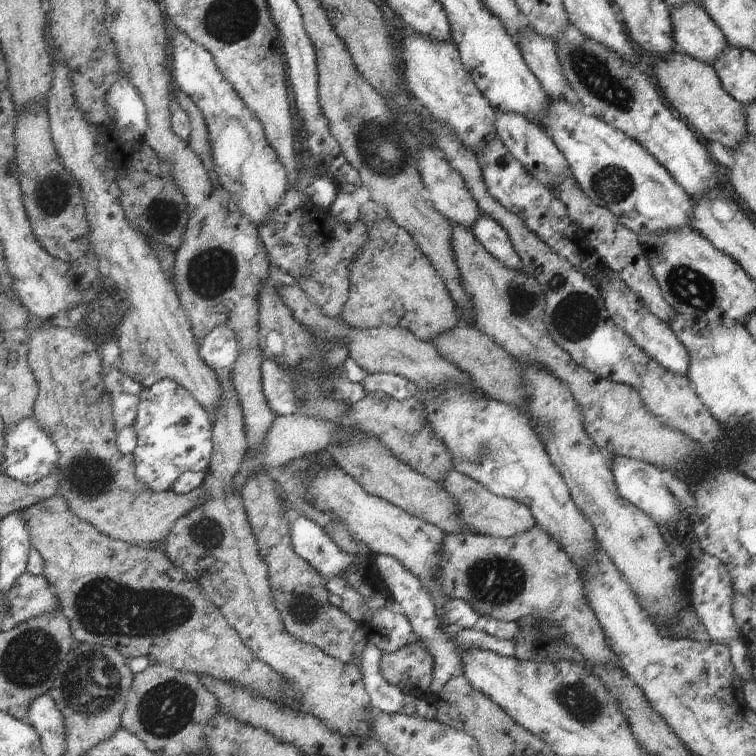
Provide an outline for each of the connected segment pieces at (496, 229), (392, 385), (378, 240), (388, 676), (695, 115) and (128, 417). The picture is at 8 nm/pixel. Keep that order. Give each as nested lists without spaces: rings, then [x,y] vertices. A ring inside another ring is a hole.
[[[483,213],[473,222],[471,231],[482,246],[504,266],[513,271],[524,270],[522,259],[513,249],[510,237],[501,224]]]
[[[369,373],[362,386],[368,393],[384,393],[399,401],[416,396],[417,384],[394,373]]]
[[[372,200],[359,206],[358,218],[367,225],[367,242],[364,241],[360,246],[359,252],[355,254],[349,266],[349,297],[338,317],[349,327],[357,329],[400,327],[409,330],[421,341],[430,342],[437,334],[462,325],[463,322],[455,311],[455,301],[447,291],[444,281],[430,264],[429,258],[415,247],[410,233],[396,225],[385,208]]]
[[[416,640],[414,643],[408,643],[396,652],[383,653],[379,669],[384,680],[396,686],[396,688],[405,695],[426,699],[428,702],[434,702],[436,694],[431,691],[433,664],[433,656],[426,650],[424,645]]]
[[[676,48],[673,53],[668,53],[660,60],[656,58],[653,70],[666,96],[664,99],[672,104],[672,108],[687,124],[694,126],[694,130],[705,142],[714,140],[730,148],[740,145],[748,137],[745,105],[727,94],[710,63],[698,60]]]
[[[118,366],[101,371],[101,377],[111,396],[112,416],[117,434],[125,426],[132,426],[136,418],[143,386],[120,372]]]

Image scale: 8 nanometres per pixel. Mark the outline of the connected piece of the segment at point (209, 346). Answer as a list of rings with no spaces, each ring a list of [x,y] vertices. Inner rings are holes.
[[[220,325],[199,340],[198,353],[204,363],[215,373],[230,374],[231,366],[239,355],[239,346],[235,332],[227,326]]]

